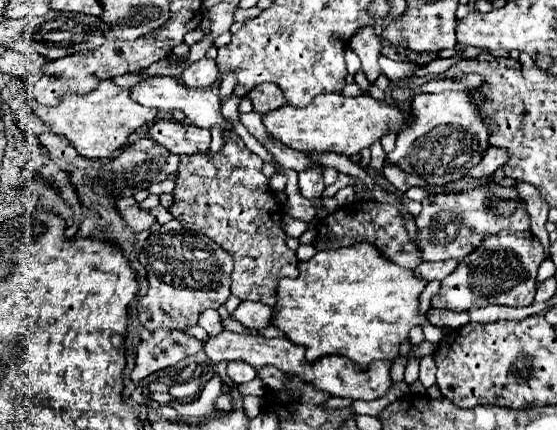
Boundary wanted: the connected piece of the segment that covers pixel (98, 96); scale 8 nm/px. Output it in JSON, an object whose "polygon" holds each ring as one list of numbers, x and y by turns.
{"polygon":[[108,79,100,81,90,93,68,93,60,97,60,103,56,107,32,103,32,113,44,125,48,125,52,133,64,137,76,149,76,153,86,159,110,157,114,151,128,143,130,133,156,119,156,109,140,109,140,105,130,99,128,89,120,89]]}

